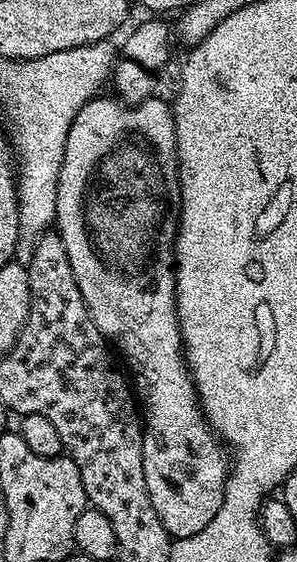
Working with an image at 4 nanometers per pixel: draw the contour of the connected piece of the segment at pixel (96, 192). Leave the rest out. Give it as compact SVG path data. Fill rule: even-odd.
M115 96L103 97L90 98L81 108L81 112L77 112L77 116L73 116L73 124L69 128L69 136L65 140L61 172L57 176L57 212L55 213L54 229L65 244L65 256L69 256L69 268L73 268L73 280L77 280L77 288L81 288L81 296L89 308L89 316L93 320L93 324L97 324L103 337L118 353L119 350L123 353L124 360L131 365L131 370L135 373L133 390L137 395L138 405L141 407L141 422L145 427L143 430L145 488L149 488L149 500L153 504L153 512L157 512L157 516L161 516L161 524L172 539L188 538L201 532L201 528L205 528L205 524L209 524L209 520L213 520L213 516L217 516L217 508L221 508L223 489L229 473L229 454L215 431L207 425L207 419L204 418L203 412L199 408L199 396L195 393L195 383L191 380L191 371L188 370L183 356L183 338L179 335L179 317L175 311L173 247L179 228L179 163L175 156L175 115L172 107L168 103L166 106L158 96L152 96L143 102L134 104L124 104Z

